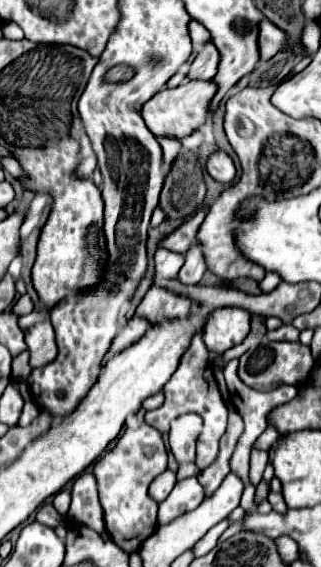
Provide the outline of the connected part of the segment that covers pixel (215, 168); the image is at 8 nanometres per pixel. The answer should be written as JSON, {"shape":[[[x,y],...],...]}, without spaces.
{"shape":[[[218,150],[218,152],[210,154],[210,158],[206,162],[206,170],[214,180],[224,182],[224,184],[230,184],[236,176],[236,166],[224,150]]]}

